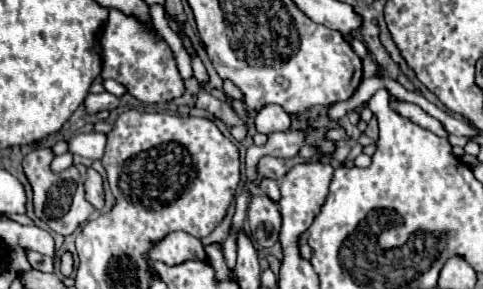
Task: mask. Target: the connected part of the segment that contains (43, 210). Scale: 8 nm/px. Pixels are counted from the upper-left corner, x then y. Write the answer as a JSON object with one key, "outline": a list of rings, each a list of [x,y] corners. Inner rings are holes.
{"outline":[[[37,148],[29,152],[23,160],[23,170],[33,186],[33,204],[35,204],[35,214],[39,220],[47,222],[49,228],[55,232],[67,236],[75,232],[75,228],[85,222],[93,214],[93,206],[85,200],[85,186],[83,186],[83,174],[77,170],[77,166],[69,166],[67,170],[55,174],[51,170],[55,154],[51,148]]]}

